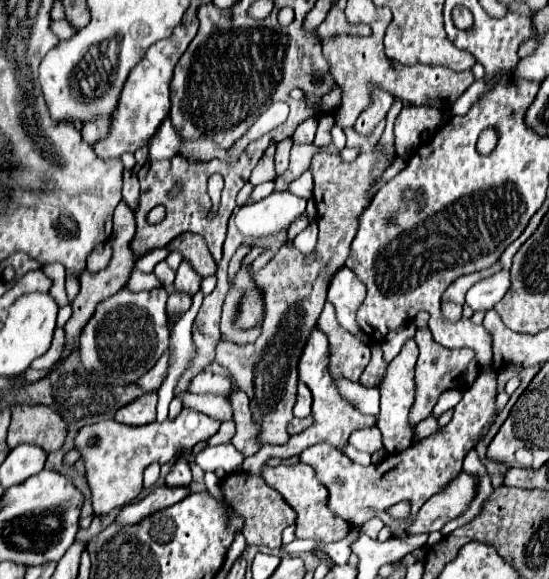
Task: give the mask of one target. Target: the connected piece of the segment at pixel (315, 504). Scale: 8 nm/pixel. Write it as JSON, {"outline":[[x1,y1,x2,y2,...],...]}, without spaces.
{"outline":[[298,462,294,466,262,468,262,478,268,486,278,490,282,498,296,512,296,538,318,538,322,542,332,542,332,540,342,540,346,536,350,524,328,510,328,490,316,478,316,472,312,466]]}

